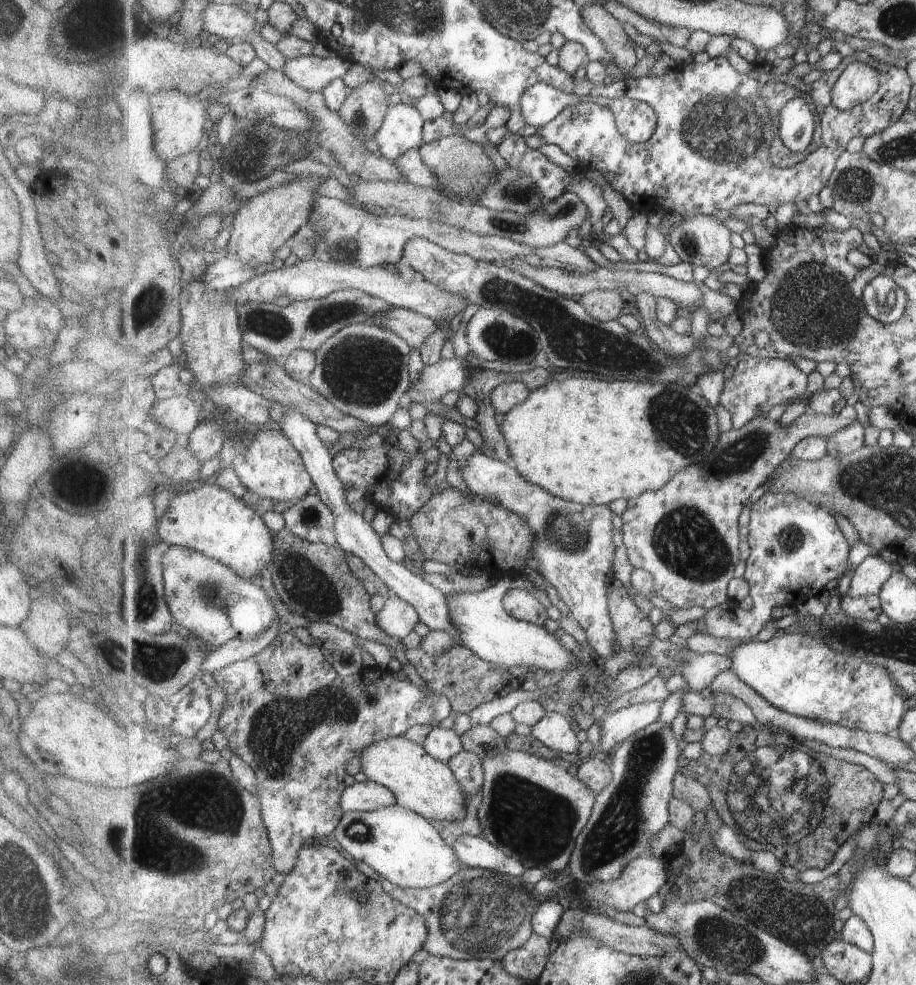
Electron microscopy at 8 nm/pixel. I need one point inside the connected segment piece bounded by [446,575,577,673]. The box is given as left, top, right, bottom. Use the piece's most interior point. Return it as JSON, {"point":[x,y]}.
{"point":[484,624]}

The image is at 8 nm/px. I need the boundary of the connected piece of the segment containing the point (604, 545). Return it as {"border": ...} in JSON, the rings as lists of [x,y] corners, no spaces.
{"border":[[[478,451],[470,460],[467,462],[467,465],[459,464],[459,472],[463,478],[465,484],[468,488],[481,499],[488,499],[490,502],[493,502],[501,507],[507,507],[509,511],[512,511],[514,514],[520,516],[525,520],[525,523],[528,524],[529,529],[533,532],[533,535],[536,536],[535,544],[535,553],[532,554],[532,558],[539,563],[539,574],[543,576],[546,582],[551,583],[551,585],[556,589],[560,602],[563,602],[567,608],[570,610],[572,616],[577,620],[580,627],[583,629],[587,637],[588,647],[591,648],[594,656],[598,661],[604,661],[609,659],[616,651],[618,650],[617,645],[617,634],[615,626],[612,622],[612,616],[609,611],[610,604],[610,589],[612,583],[615,579],[615,572],[613,572],[614,562],[617,562],[617,542],[613,542],[613,536],[615,536],[615,512],[609,508],[607,505],[588,505],[584,506],[580,503],[575,503],[572,501],[565,501],[564,499],[558,498],[556,495],[550,494],[547,490],[540,488],[537,484],[528,482],[519,471],[516,470],[515,466],[512,466],[511,463],[500,462],[499,460],[494,460],[485,454],[482,454]]]}

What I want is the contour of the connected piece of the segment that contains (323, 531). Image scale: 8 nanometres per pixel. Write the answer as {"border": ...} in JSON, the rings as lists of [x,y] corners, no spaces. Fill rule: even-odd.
{"border":[[[315,494],[295,503],[282,514],[288,530],[311,543],[338,545],[335,514]]]}

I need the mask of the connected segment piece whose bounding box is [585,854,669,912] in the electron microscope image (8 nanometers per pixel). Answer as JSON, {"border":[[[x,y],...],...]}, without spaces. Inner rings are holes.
{"border":[[[645,855],[644,857],[633,860],[624,871],[624,874],[611,883],[596,883],[593,885],[585,884],[585,898],[595,900],[598,904],[603,904],[608,908],[613,908],[616,912],[625,912],[633,909],[639,902],[649,900],[651,896],[668,883],[667,861],[661,858]]]}

